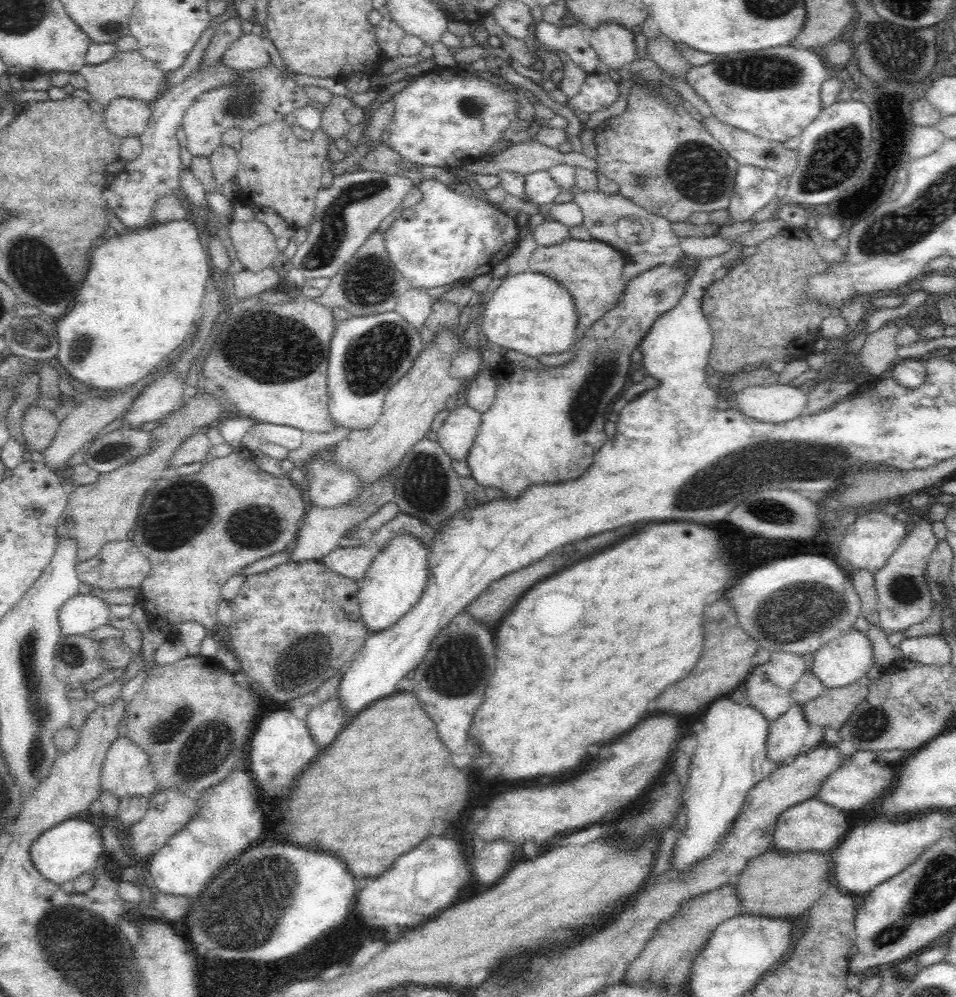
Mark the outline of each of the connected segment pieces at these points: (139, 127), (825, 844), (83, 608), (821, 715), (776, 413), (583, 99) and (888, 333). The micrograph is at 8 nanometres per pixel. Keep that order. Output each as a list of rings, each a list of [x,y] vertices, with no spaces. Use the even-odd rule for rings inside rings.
[[[116,98],[108,104],[108,110],[104,114],[104,122],[108,126],[108,132],[120,136],[120,138],[140,138],[152,118],[152,104],[146,104],[142,100],[134,98]]]
[[[810,798],[780,814],[776,828],[774,828],[772,848],[788,850],[788,852],[822,852],[822,854],[826,854],[830,848],[838,848],[838,844],[844,840],[848,828],[850,828],[850,820],[842,810],[822,802],[820,798]]]
[[[76,594],[60,608],[62,636],[88,634],[110,624],[110,604],[96,594]]]
[[[856,682],[856,684],[850,684],[850,686],[844,686],[844,688],[836,688],[836,690],[828,690],[824,696],[818,696],[810,702],[806,702],[802,706],[802,712],[804,712],[804,718],[808,720],[810,726],[820,726],[826,730],[840,730],[852,716],[852,712],[856,710],[856,706],[868,696],[868,688],[866,688],[866,682]]]
[[[790,384],[748,386],[734,400],[734,408],[742,414],[770,424],[780,424],[804,416],[808,406],[808,392]]]
[[[588,74],[586,82],[582,84],[582,90],[578,96],[570,98],[564,106],[568,110],[576,112],[598,112],[598,110],[606,110],[608,106],[612,106],[618,98],[618,86],[612,82],[610,74]]]
[[[888,320],[882,328],[872,332],[866,338],[866,346],[862,346],[862,350],[856,356],[856,360],[866,368],[868,376],[872,378],[884,376],[890,370],[892,362],[900,358],[898,356],[900,346],[896,342],[896,336],[902,328],[896,324],[898,320]]]

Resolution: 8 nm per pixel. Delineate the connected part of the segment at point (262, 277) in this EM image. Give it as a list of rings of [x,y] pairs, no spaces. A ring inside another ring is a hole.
[[[264,268],[260,272],[240,270],[234,274],[234,294],[232,300],[246,300],[252,296],[260,296],[266,288],[276,288],[280,280],[280,274],[274,272],[274,268]]]

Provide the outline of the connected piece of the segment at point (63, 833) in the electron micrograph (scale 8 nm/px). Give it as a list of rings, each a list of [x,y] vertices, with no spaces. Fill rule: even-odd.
[[[64,820],[60,824],[56,824],[54,828],[44,830],[30,846],[30,860],[34,864],[34,868],[52,884],[64,886],[66,882],[76,880],[80,874],[88,874],[92,872],[98,862],[100,856],[104,852],[104,844],[102,844],[102,832],[100,828],[96,828],[90,822],[84,820]]]

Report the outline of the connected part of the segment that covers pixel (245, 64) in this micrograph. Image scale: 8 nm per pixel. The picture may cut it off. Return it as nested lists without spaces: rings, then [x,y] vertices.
[[[254,34],[242,36],[240,40],[230,44],[230,48],[222,56],[220,64],[226,70],[232,70],[232,72],[244,72],[244,70],[262,68],[268,62],[272,62],[264,48],[266,48],[264,40],[260,40],[258,36],[254,36]]]

